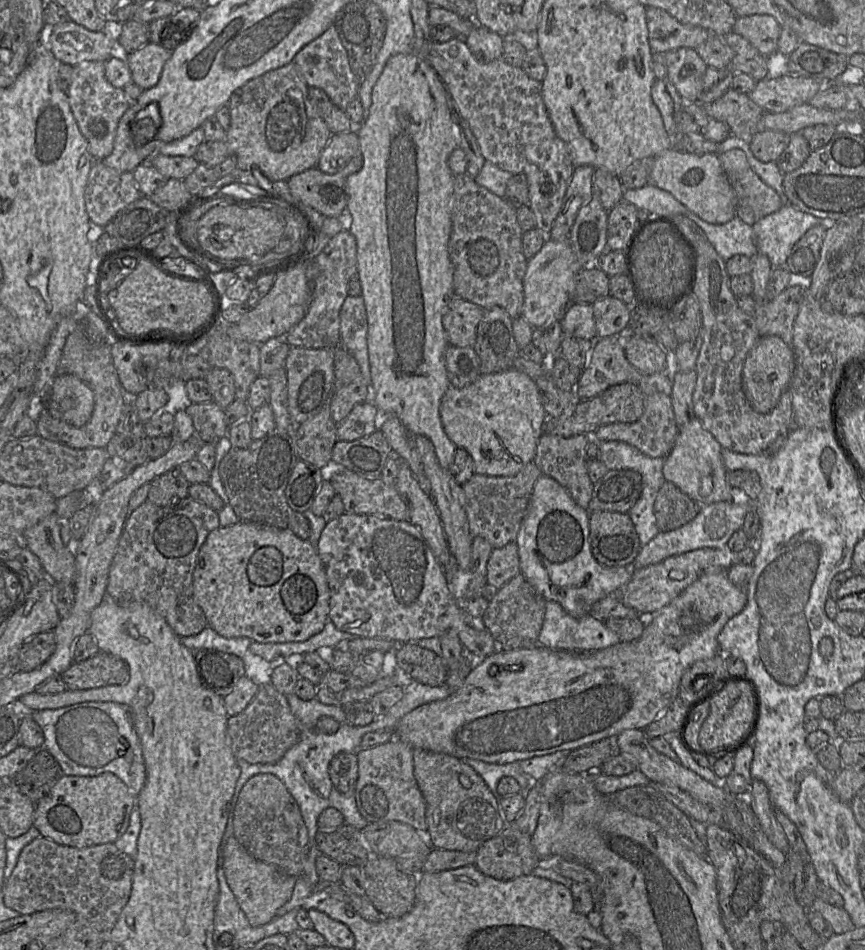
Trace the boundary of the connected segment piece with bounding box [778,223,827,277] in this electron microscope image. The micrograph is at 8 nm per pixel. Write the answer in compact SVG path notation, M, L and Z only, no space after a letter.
M819 223L818 225L810 228L791 249L785 265L778 268L787 269L791 273L791 275L810 277L819 262L822 243L826 231L827 228L822 223Z

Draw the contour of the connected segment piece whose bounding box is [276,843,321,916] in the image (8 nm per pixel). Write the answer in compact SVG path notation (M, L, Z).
M312 843L305 859L303 874L297 878L291 898L280 907L276 916L282 916L293 909L300 908L305 899L315 891L315 886L321 882L316 871L315 861L321 855L316 843Z

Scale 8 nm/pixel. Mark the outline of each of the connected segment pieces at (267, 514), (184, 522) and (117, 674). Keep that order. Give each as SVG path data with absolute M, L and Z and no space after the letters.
M275 427L261 439L253 440L248 448L233 448L219 462L215 462L215 466L210 471L211 478L208 485L225 505L231 506L240 521L288 530L302 540L309 540L310 525L308 520L302 513L291 509L285 497L285 488L289 477L299 460L294 435L290 431L279 430Z
M185 498L171 506L158 506L148 499L128 517L109 568L106 593L119 604L144 602L162 616L173 632L187 637L200 633L208 623L193 597L192 577L199 550L208 534L220 527L218 512L192 498Z
M99 651L81 662L73 662L61 674L67 689L85 690L129 681L129 668L119 657Z

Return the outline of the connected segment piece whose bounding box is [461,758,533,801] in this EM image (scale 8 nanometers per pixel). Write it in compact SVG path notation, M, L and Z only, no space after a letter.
M461 759L465 764L471 766L485 781L491 792L499 799L502 797L497 793L497 785L503 777L513 777L519 783L522 792L525 793L532 785L533 780L521 769L519 762L508 764L487 763L476 759Z

